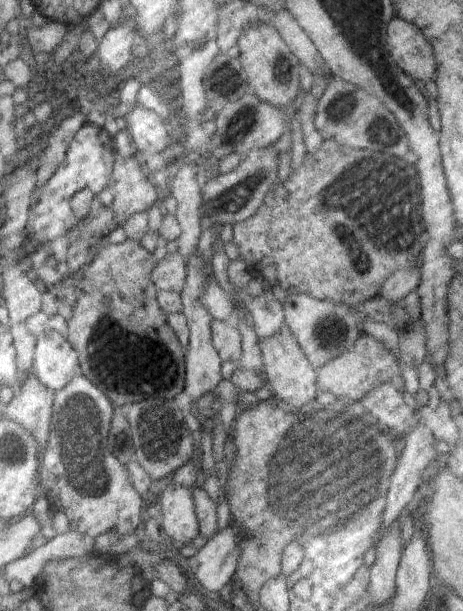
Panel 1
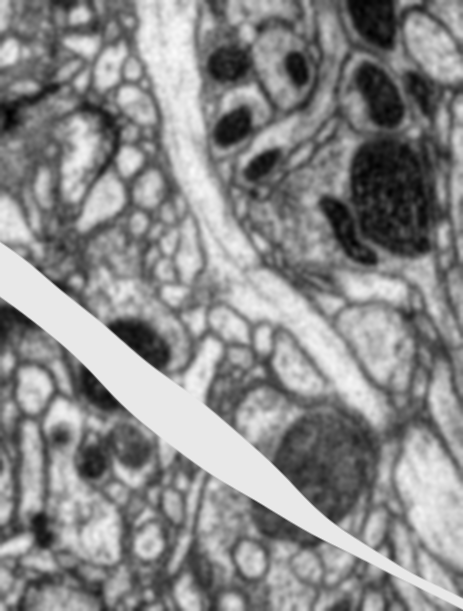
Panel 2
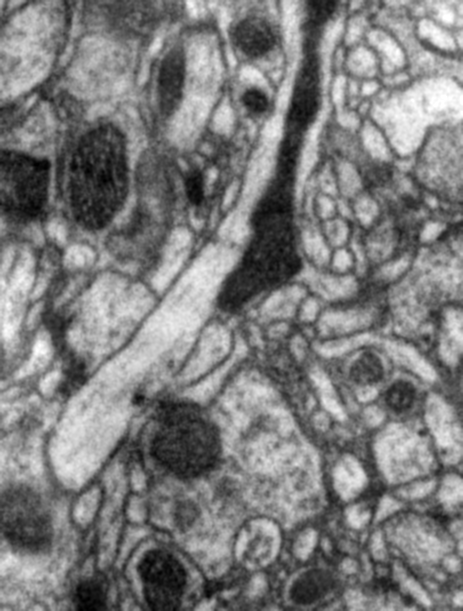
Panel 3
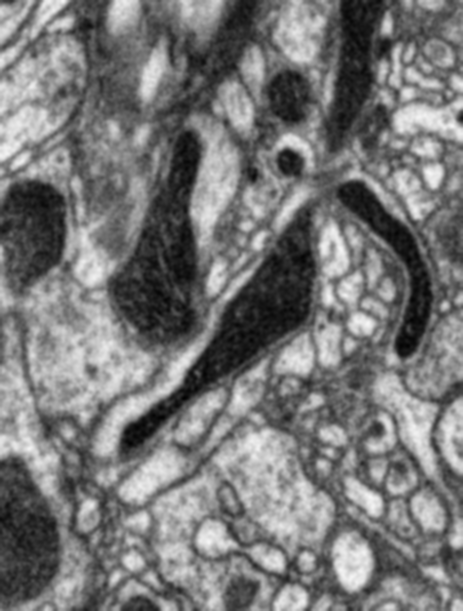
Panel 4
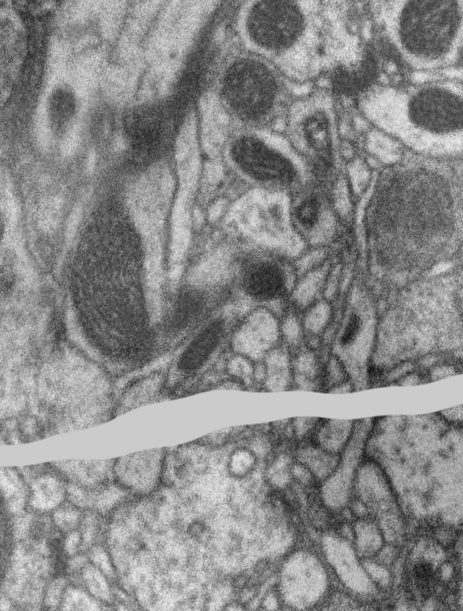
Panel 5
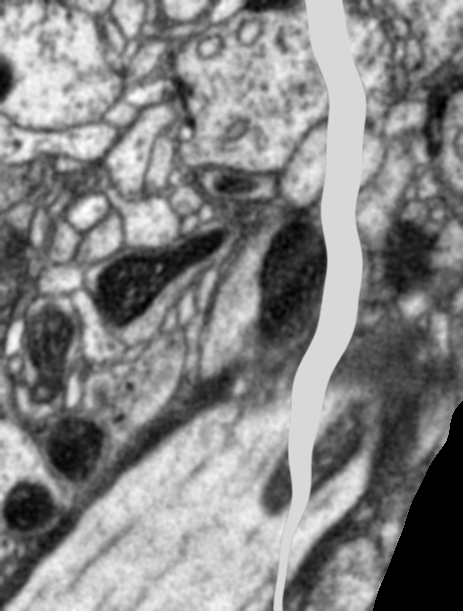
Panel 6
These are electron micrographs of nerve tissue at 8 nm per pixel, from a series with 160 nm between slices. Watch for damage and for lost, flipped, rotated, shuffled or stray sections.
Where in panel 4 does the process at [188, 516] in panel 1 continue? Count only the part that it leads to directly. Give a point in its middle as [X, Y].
[354, 567]

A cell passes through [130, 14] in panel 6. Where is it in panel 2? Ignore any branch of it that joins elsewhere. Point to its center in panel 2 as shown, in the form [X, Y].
[33, 465]

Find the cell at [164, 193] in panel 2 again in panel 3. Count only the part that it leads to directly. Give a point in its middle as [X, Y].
[348, 180]

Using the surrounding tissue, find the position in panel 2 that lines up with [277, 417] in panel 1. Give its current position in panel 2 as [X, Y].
[290, 397]

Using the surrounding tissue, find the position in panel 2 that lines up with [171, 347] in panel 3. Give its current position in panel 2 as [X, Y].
[325, 370]

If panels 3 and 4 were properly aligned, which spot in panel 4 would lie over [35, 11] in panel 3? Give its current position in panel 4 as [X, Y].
[68, 43]

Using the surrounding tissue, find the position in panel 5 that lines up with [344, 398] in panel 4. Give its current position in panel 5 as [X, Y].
[287, 382]

